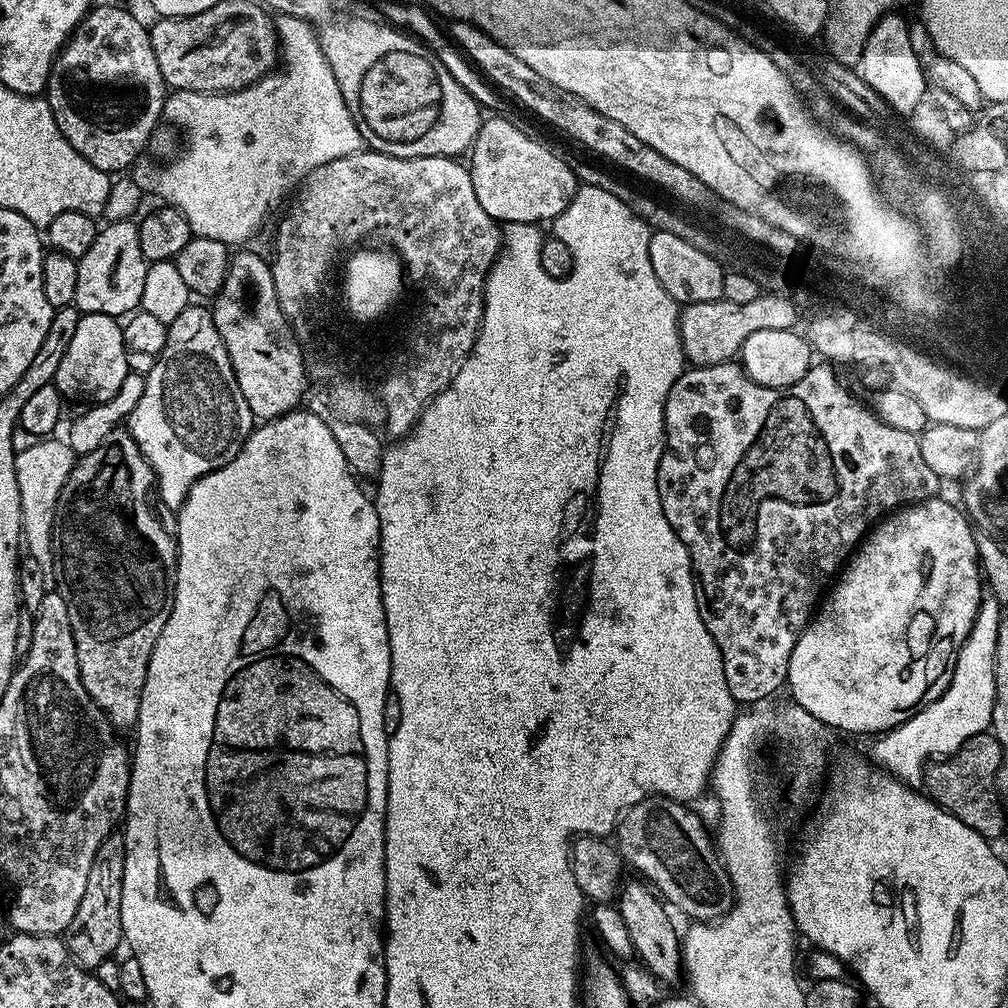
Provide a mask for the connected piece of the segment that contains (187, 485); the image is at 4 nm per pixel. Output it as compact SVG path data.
M192 302L187 308L182 310L172 323L167 325L168 333L166 334L165 346L161 350L160 356L153 364L153 368L143 377L144 389L140 392L140 397L136 400L136 405L132 408L132 413L128 416L127 431L131 432L134 442L138 442L140 452L146 458L146 462L150 462L150 466L156 475L156 488L160 492L160 501L167 508L178 510L184 505L184 499L188 497L188 492L197 482L206 474L210 474L214 470L218 470L222 466L226 466L232 459L242 450L242 446L248 440L248 435L254 427L254 417L250 406L246 406L246 398L242 398L242 390L238 390L238 378L234 374L234 366L230 362L230 354L226 350L226 346L222 342L222 338L218 334L218 330L214 326L214 318L211 311L207 307L197 304L200 302Z

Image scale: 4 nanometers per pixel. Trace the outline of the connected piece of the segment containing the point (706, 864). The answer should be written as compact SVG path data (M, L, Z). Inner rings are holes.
M648 796L642 802L633 804L620 817L614 829L614 840L621 857L631 867L633 864L641 872L637 873L645 881L650 882L651 887L673 909L676 907L678 911L693 916L691 919L696 922L715 922L732 908L734 899L732 879L728 877L728 870L718 855L713 833L707 832L703 822L688 808L691 807L687 803L670 800L667 796Z

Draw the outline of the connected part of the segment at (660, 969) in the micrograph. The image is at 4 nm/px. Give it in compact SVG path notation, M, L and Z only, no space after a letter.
M635 879L629 884L627 881L618 893L618 907L622 914L622 922L626 922L626 930L630 933L632 951L637 957L640 955L639 963L647 968L658 982L663 985L676 984L680 976L682 980L684 972L681 933L676 933L676 924L668 917L669 909L665 901L643 879Z

